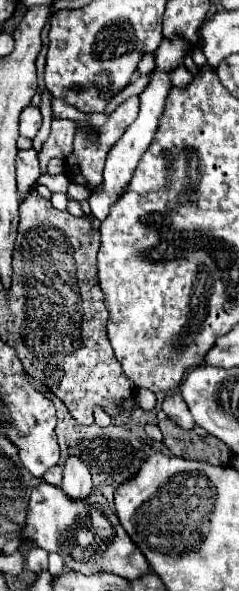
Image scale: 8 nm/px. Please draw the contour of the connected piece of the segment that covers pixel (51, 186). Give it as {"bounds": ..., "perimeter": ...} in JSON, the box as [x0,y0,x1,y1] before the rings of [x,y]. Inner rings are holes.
{"bounds":[31,173,70,193],"perimeter":[[[63,173],[56,176],[41,175],[31,191],[41,184],[45,185],[51,192],[67,193],[70,180]]]}

